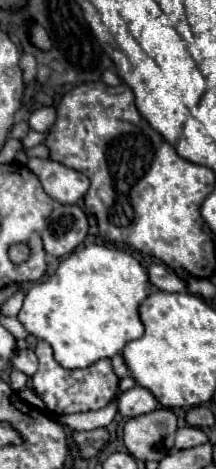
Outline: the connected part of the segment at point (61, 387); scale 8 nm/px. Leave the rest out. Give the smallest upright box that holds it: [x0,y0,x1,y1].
[34,340,118,414]

